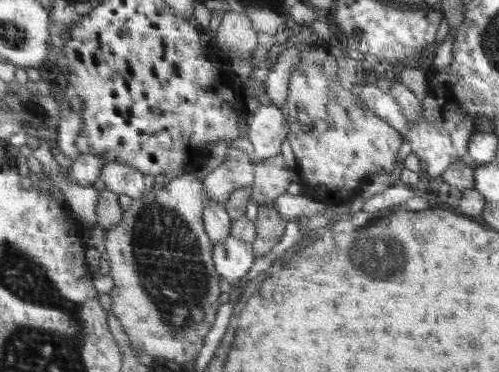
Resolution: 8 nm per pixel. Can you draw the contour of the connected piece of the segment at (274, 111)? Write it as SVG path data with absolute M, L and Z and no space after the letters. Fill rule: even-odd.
M260 106L248 119L248 137L254 146L254 163L280 154L283 139L290 129L283 108Z

